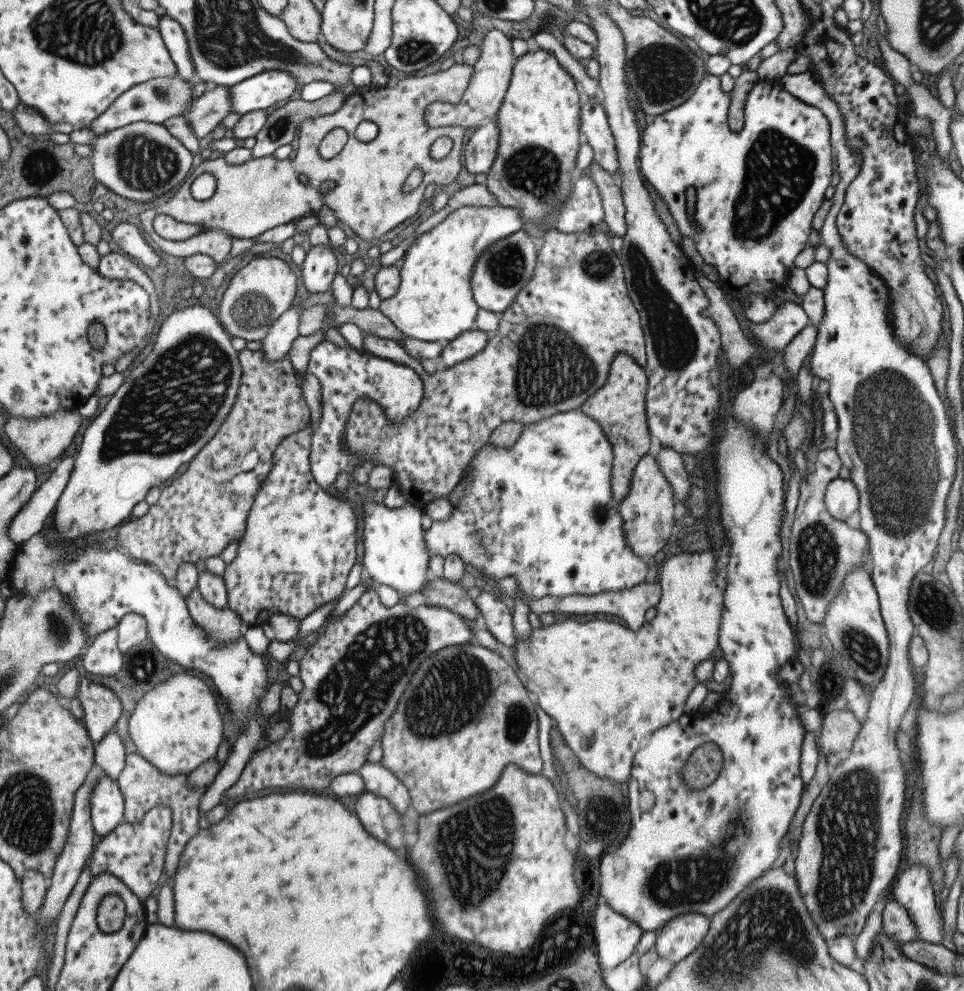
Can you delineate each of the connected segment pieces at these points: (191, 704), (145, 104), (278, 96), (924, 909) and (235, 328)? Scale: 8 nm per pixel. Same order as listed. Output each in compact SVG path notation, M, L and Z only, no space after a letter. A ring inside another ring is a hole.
M176 674L147 692L136 704L128 724L136 752L148 759L162 774L191 773L216 757L224 740L224 718L220 697L198 676Z
M178 74L172 77L152 78L146 82L134 85L132 88L126 90L126 92L120 94L120 96L108 106L108 109L94 118L90 126L74 127L68 123L54 123L52 129L54 129L54 132L69 134L79 128L89 128L94 134L101 135L106 131L111 131L133 122L150 121L162 124L164 120L174 118L174 116L186 117L188 112L190 112L190 108L194 106L194 102L197 100L196 96L194 96L194 86L194 83L182 79Z
M276 68L226 87L232 99L230 109L242 116L253 110L266 110L276 102L288 100L303 86L290 71Z
M912 865L891 885L892 896L902 907L910 911L910 917L922 941L944 944L944 919L936 907L936 895L932 889L930 869L924 865Z
M261 256L249 258L237 268L223 294L219 311L221 325L232 337L239 336L246 341L262 340L274 320L292 307L296 282L296 274L284 260Z

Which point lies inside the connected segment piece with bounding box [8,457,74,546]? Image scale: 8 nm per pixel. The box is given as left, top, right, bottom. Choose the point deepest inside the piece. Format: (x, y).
(30, 518)

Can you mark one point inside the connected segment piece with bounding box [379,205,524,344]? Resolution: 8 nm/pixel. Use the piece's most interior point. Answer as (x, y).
(434, 303)

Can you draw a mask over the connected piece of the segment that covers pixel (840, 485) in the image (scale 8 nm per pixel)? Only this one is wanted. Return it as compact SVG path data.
M835 478L826 486L824 503L828 513L835 519L845 521L859 510L860 495L850 479Z

